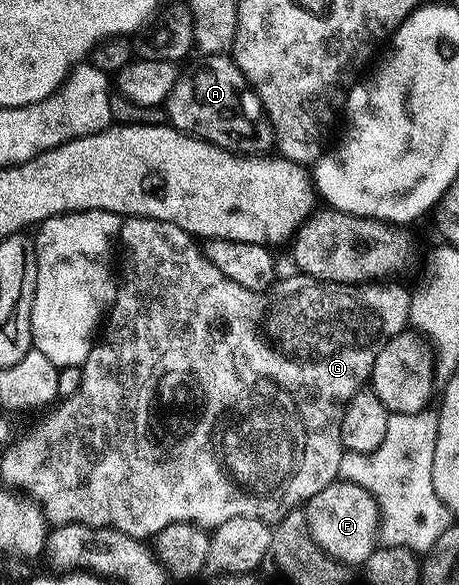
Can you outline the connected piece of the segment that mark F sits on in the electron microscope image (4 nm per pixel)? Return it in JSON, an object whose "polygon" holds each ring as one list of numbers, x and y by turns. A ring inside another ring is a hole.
{"polygon":[[344,479,332,481,307,502,305,512,315,543,337,562,344,562,349,567,361,567,379,548,381,508,376,497,355,483]]}

